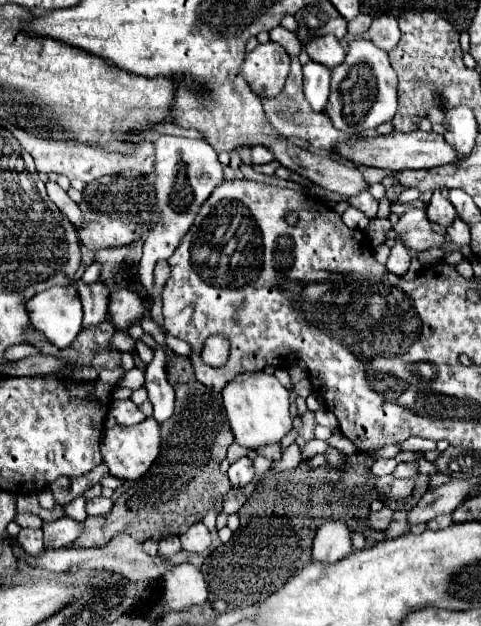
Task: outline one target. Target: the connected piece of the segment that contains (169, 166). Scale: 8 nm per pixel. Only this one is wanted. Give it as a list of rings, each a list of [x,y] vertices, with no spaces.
[[[162,134],[154,142],[154,174],[156,174],[156,206],[160,210],[160,220],[150,230],[144,248],[142,260],[138,264],[138,280],[154,300],[154,264],[158,260],[170,258],[176,250],[180,240],[184,238],[186,230],[192,226],[194,216],[198,214],[200,206],[208,200],[212,190],[224,182],[224,166],[218,160],[218,152],[206,140],[190,140],[180,136]]]

